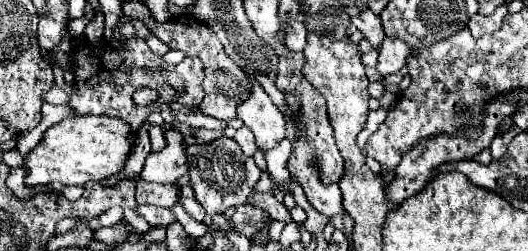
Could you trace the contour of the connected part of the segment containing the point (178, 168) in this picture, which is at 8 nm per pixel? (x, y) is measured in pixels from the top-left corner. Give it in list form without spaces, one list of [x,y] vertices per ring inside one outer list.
[[[171,129],[165,133],[167,147],[161,153],[151,153],[141,171],[141,181],[147,183],[175,183],[187,171],[187,159],[183,155],[183,137]]]

